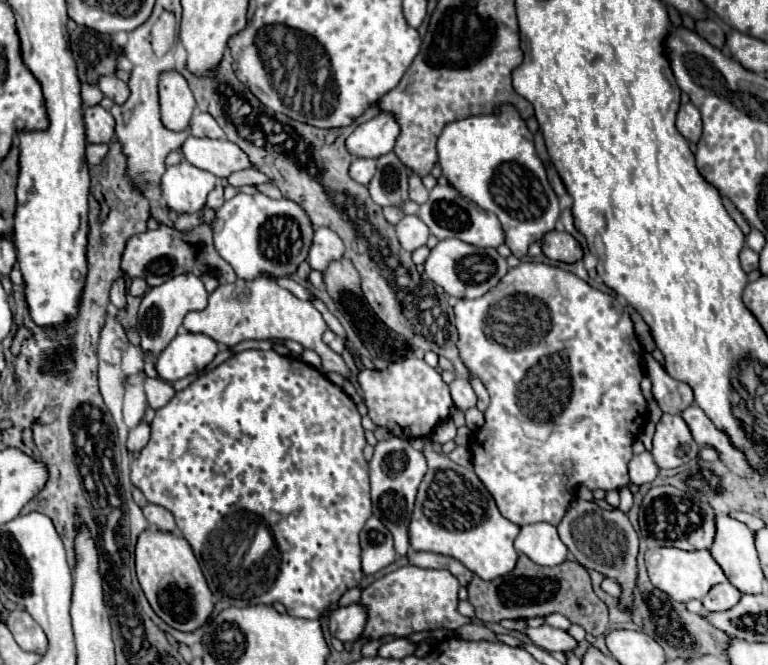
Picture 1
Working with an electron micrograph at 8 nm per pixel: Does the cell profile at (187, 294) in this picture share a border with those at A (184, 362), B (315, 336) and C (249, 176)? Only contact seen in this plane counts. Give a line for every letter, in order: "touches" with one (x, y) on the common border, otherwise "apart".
A: touches (168, 343)
B: touches (195, 310)
C: apart

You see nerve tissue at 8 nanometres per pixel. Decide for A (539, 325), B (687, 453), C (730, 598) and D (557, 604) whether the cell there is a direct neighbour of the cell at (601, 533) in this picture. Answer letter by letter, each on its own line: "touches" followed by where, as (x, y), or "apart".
A: touches (567, 512)
B: apart
C: apart
D: touches (580, 563)

